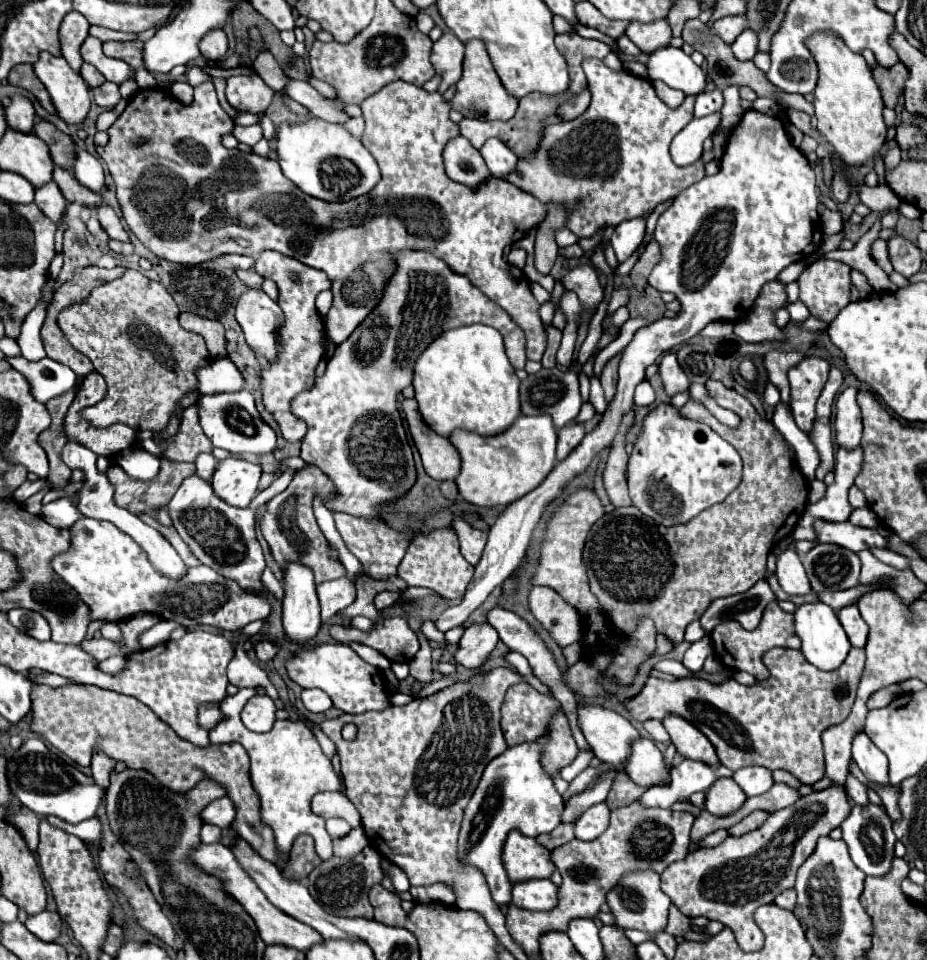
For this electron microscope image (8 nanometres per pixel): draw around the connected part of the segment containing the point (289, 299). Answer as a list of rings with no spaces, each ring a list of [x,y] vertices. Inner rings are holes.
[[[263,250],[257,256],[255,270],[263,278],[271,278],[279,286],[279,306],[285,314],[285,324],[277,332],[277,358],[261,368],[261,394],[263,406],[275,418],[279,430],[305,430],[303,420],[297,420],[289,412],[289,402],[303,390],[309,390],[315,380],[315,366],[323,358],[323,340],[327,338],[321,314],[315,308],[315,296],[327,288],[331,288],[331,280],[323,270],[311,268],[295,258],[287,258],[275,250]],[[289,272],[299,272],[299,282],[289,278]]]

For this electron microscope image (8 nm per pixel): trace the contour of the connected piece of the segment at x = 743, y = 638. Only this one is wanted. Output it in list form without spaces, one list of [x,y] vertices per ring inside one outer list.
[[[777,600],[767,604],[767,608],[763,612],[763,618],[761,618],[761,624],[755,630],[747,632],[735,620],[727,620],[727,622],[715,626],[715,630],[711,632],[711,640],[713,640],[713,652],[725,668],[729,668],[733,672],[749,672],[759,681],[767,680],[770,676],[768,669],[761,662],[761,658],[767,650],[771,650],[775,646],[801,648],[801,640],[799,640],[799,636],[795,634],[795,628],[793,628],[793,614],[781,610]]]

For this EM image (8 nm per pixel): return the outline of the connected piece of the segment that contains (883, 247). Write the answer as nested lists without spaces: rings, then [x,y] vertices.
[[[877,238],[877,240],[873,242],[873,246],[871,246],[871,256],[873,256],[873,260],[875,260],[887,274],[893,272],[893,266],[891,266],[889,254],[887,254],[887,242],[885,242],[885,240]]]

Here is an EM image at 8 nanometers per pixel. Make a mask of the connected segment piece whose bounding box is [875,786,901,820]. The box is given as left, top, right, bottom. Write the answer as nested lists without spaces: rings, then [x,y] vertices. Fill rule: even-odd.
[[[877,786],[875,792],[881,796],[885,808],[887,808],[887,814],[891,820],[899,820],[901,814],[899,814],[899,806],[897,806],[897,800],[899,800],[899,788],[897,786],[889,786],[889,788],[883,788],[883,786]]]

